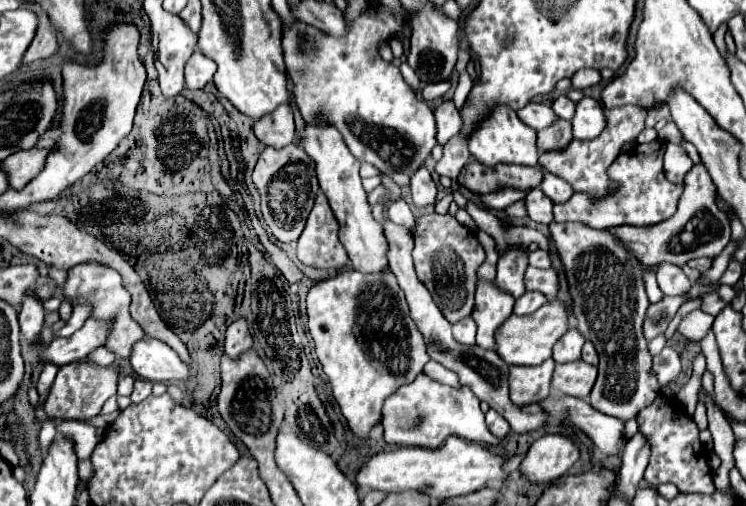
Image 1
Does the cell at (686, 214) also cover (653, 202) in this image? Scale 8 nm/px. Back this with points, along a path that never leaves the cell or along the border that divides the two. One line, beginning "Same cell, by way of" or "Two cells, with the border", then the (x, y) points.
Two cells, with the border (608, 228), (621, 225), (646, 227), (647, 225), (656, 225), (661, 223), (661, 221), (665, 221), (665, 219), (669, 219), (677, 210), (683, 186)

